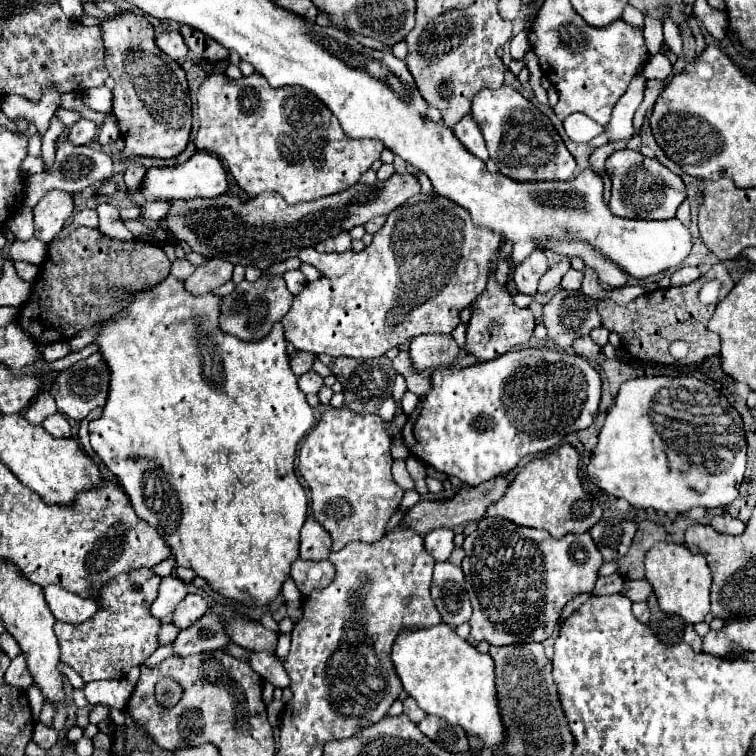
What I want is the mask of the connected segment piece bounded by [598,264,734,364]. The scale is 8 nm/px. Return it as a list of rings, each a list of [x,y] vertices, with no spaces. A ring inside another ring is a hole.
[[[714,264],[708,274],[694,280],[692,284],[678,286],[678,288],[652,290],[648,294],[642,294],[628,306],[616,306],[614,302],[598,302],[598,314],[602,316],[602,326],[610,332],[616,332],[624,348],[640,360],[652,360],[662,364],[700,364],[702,360],[716,356],[720,352],[720,336],[706,328],[714,312],[714,306],[704,306],[698,300],[698,290],[702,288],[704,282],[710,282],[710,280],[720,282],[720,298],[724,298],[734,286],[726,266]],[[678,338],[690,346],[690,354],[682,360],[674,360],[668,352],[668,346]]]

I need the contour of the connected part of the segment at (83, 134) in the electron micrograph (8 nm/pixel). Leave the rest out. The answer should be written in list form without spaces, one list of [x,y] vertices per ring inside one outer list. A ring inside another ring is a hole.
[[[80,118],[80,120],[68,130],[68,136],[66,136],[66,138],[68,138],[70,144],[82,146],[82,144],[92,142],[94,136],[96,136],[96,132],[98,132],[98,128],[96,128],[94,122],[90,122],[90,120],[86,120],[86,118]]]

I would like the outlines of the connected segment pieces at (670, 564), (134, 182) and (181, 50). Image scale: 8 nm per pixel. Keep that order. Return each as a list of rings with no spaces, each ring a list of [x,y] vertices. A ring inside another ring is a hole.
[[[658,542],[646,554],[646,580],[652,584],[660,608],[666,614],[676,614],[690,624],[698,624],[710,612],[710,568],[702,554],[692,554],[676,542]]]
[[[136,162],[128,164],[126,170],[122,172],[122,180],[124,180],[126,188],[134,190],[136,186],[140,186],[140,178],[144,178],[144,170],[146,170],[146,168],[144,168],[142,164],[136,164]]]
[[[178,30],[158,34],[156,44],[164,54],[168,54],[174,60],[182,60],[188,54],[188,46],[186,46],[186,42],[184,42],[184,38],[182,38],[182,34]]]

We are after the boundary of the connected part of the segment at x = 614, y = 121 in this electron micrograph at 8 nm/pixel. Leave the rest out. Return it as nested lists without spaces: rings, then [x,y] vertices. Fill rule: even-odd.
[[[638,74],[630,82],[628,90],[624,92],[624,96],[616,102],[616,106],[612,110],[612,118],[610,118],[608,126],[604,128],[604,132],[608,134],[608,142],[610,144],[632,138],[632,134],[634,134],[632,118],[634,118],[634,112],[638,110],[638,106],[642,104],[644,88],[646,88],[646,78],[642,74]]]

